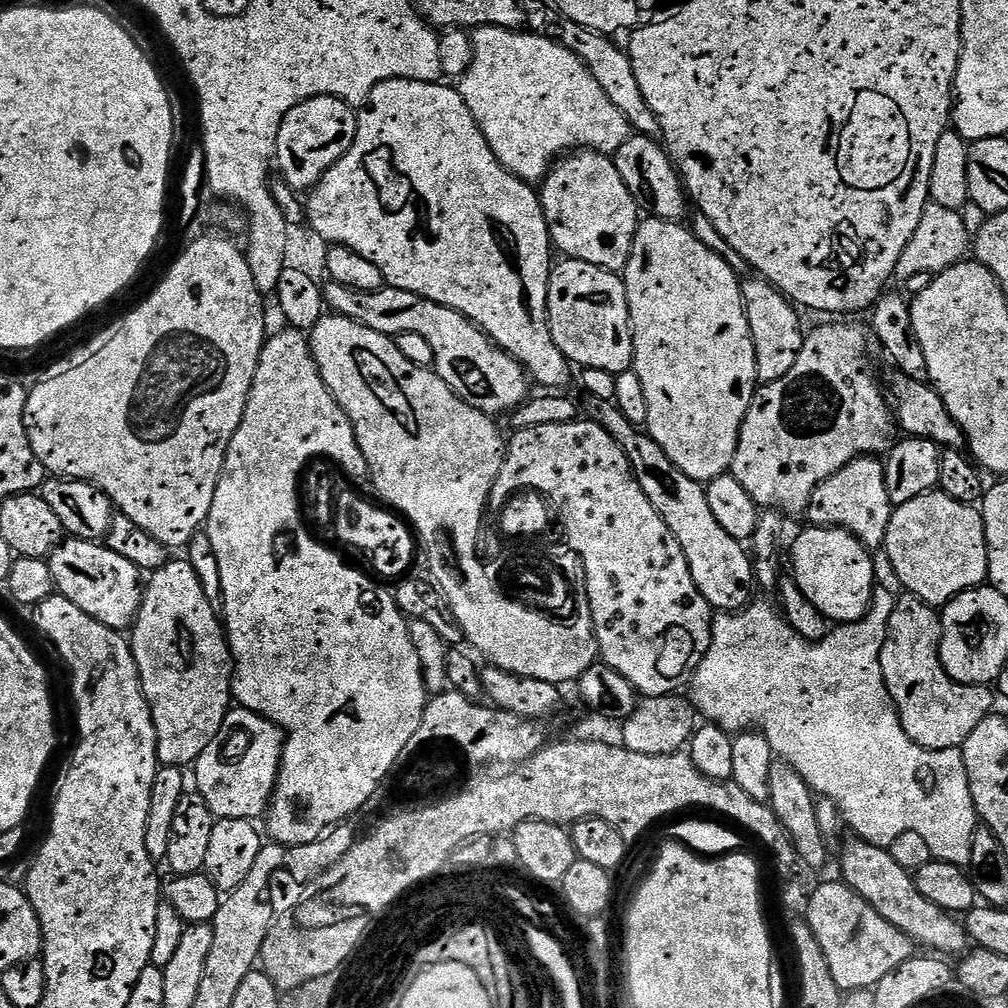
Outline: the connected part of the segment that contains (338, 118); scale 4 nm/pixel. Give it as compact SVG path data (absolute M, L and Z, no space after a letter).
M333 96L310 98L284 116L276 139L275 167L280 167L283 183L304 194L316 187L320 179L354 146L360 121L353 105Z

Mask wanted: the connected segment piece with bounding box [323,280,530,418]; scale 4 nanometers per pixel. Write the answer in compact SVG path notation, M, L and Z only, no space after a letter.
M329 281L323 287L325 305L335 314L350 318L368 329L376 330L384 336L397 337L402 333L417 333L426 338L430 343L434 370L439 374L452 391L465 400L472 408L493 418L499 417L499 412L511 413L520 407L525 400L529 399L528 384L530 377L524 368L516 361L509 352L504 352L487 334L481 332L468 317L450 307L444 307L440 303L430 302L413 292L404 291L401 288L385 286L378 291L360 291L352 287L342 286L336 281Z

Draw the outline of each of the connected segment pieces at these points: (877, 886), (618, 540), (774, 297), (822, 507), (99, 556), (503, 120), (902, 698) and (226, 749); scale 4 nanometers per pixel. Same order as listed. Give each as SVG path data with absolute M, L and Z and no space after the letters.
M852 838L844 848L844 861L840 868L844 871L843 883L853 888L862 898L866 898L866 902L870 902L870 906L874 906L874 910L878 910L882 918L905 932L917 945L925 944L928 947L925 949L936 954L947 954L949 957L959 957L969 951L970 937L967 927L961 921L959 924L955 915L943 912L938 906L934 906L934 902L922 898L922 894L916 889L913 873L898 866L891 851L867 844L859 838Z
M577 418L568 424L551 424L550 426L534 426L533 428L521 428L515 433L513 440L509 439L504 453L504 464L500 467L500 473L496 484L492 487L496 495L501 497L514 490L533 488L542 494L550 494L552 507L558 513L559 523L564 523L566 543L569 548L578 553L578 559L584 565L584 577L588 587L587 596L590 598L590 606L587 611L592 613L592 624L596 627L596 646L598 656L607 667L612 668L622 678L626 678L636 687L637 693L644 698L655 698L657 696L670 696L687 689L692 683L693 676L700 668L700 663L708 655L708 647L712 644L712 622L714 609L706 602L704 595L698 590L694 578L690 574L690 566L686 562L686 554L674 538L674 534L666 526L666 522L658 514L646 496L642 486L636 481L636 474L633 471L632 463L628 455L622 450L619 442L601 424L591 418Z
M763 278L755 279L743 281L744 309L748 315L750 334L754 342L756 374L764 384L769 384L790 374L794 362L798 362L798 354L804 345L806 328L800 325L801 313L783 292Z
M860 456L838 470L838 474L826 478L826 482L822 482L808 500L807 523L841 528L858 537L870 550L883 549L886 530L894 511L892 499L886 490L884 466L885 461L876 456Z
M75 538L65 539L53 550L52 555L47 557L50 566L50 574L56 583L56 592L64 596L78 610L90 614L98 622L102 622L107 628L117 630L131 629L136 622L136 615L140 612L142 599L142 573L134 566L134 562L126 562L122 554L114 554L114 550L95 540L78 540Z
M494 27L478 28L471 33L470 48L471 51L472 48L476 51L476 57L473 60L471 57L470 67L465 71L462 79L459 81L458 90L464 95L466 106L474 114L474 118L486 138L486 142L490 142L490 150L494 150L494 154L499 158L500 164L513 172L518 179L529 182L543 181L544 177L552 171L554 165L561 157L577 150L591 150L605 154L615 154L634 134L632 123L624 117L622 110L618 110L618 106L614 106L614 102L610 102L606 90L602 86L598 86L598 82L594 78L592 71L589 70L588 65L580 57L575 56L569 48L564 47L563 44L557 42L555 39L549 38L544 34L533 34L527 30Z
M904 594L897 599L890 614L886 642L880 651L884 685L892 695L892 703L900 714L900 724L904 728L904 733L918 746L928 748L932 752L960 748L970 738L970 734L978 730L980 723L994 712L991 687L960 684L948 676L940 657L940 637L941 617L937 609L922 602L917 596Z
M241 707L228 712L219 734L194 765L197 795L206 802L213 817L255 821L267 813L280 775L285 743L283 729L265 716Z

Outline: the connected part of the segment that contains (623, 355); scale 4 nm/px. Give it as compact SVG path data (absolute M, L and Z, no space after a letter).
M564 258L553 267L552 277L548 280L548 321L558 350L573 365L581 369L593 368L606 370L613 374L627 372L633 367L632 359L632 319L628 313L628 295L624 281L615 272L582 262Z

